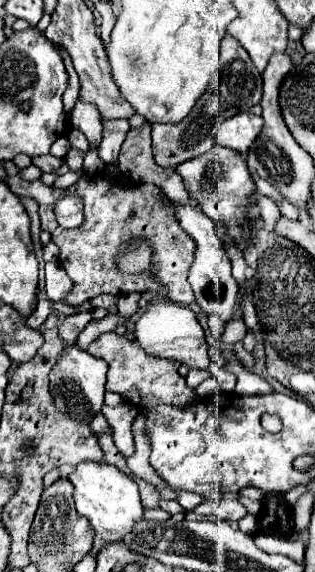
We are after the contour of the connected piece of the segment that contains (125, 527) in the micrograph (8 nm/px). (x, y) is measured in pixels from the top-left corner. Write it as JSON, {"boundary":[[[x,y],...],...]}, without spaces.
{"boundary":[[[84,462],[74,468],[72,474],[66,476],[74,486],[74,502],[76,510],[86,516],[96,532],[92,554],[96,556],[106,544],[120,540],[124,534],[132,532],[132,526],[144,518],[144,506],[140,502],[138,486],[126,474],[122,474],[116,466],[104,462]]]}

